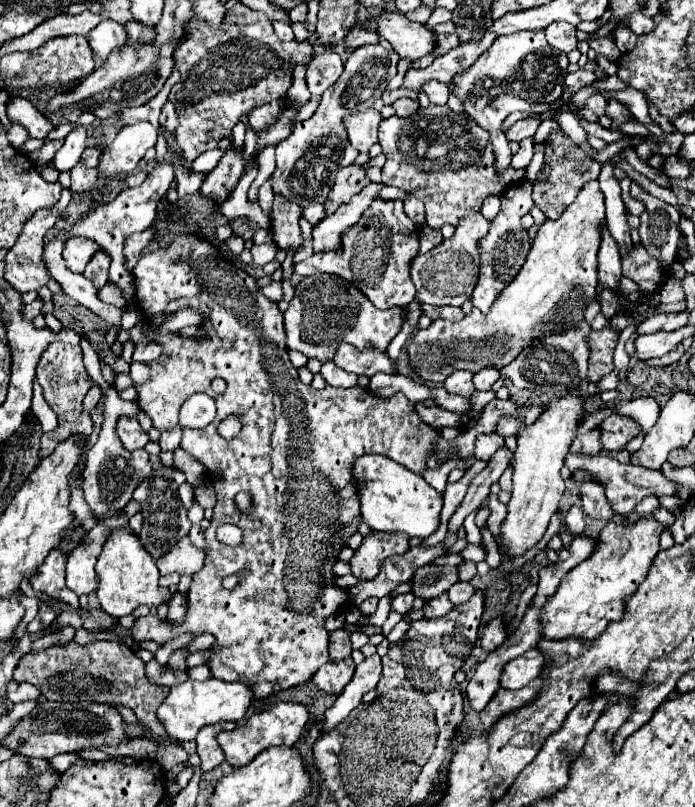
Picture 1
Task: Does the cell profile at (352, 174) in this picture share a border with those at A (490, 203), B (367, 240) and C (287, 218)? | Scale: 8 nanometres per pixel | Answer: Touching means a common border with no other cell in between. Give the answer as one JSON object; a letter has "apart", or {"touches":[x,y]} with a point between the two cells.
{"A":"apart","B":"apart","C":"apart"}

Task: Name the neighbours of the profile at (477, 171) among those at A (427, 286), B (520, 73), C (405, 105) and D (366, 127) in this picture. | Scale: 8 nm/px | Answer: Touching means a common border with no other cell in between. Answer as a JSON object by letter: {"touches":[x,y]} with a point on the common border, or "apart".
{"A":{"touches":[467,215]},"B":{"touches":[490,142]},"C":{"touches":[408,115]},"D":{"touches":[377,130]}}

